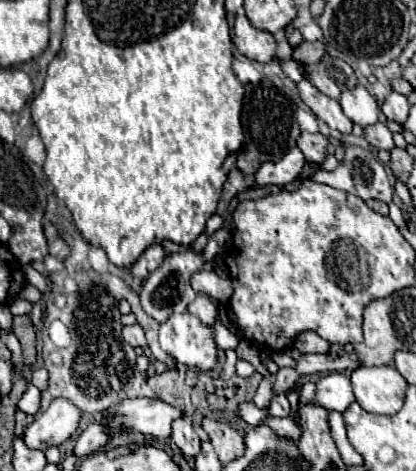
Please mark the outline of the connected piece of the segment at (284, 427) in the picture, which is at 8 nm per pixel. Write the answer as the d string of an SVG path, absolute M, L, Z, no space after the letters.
M284 417L284 419L266 419L266 425L270 425L278 437L290 437L298 441L302 437L302 427L294 421L294 417Z

